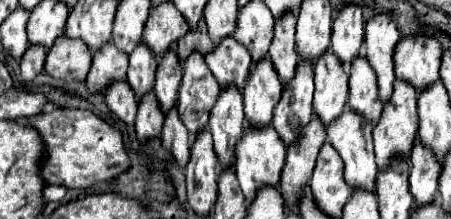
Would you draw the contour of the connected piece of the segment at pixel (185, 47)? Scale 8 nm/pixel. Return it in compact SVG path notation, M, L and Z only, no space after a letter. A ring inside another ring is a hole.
M200 22L196 28L190 28L190 32L186 32L186 36L182 36L176 44L176 52L180 56L180 60L186 58L186 54L198 50L198 52L210 52L214 48L210 36L208 36L208 30L204 26L204 22Z

